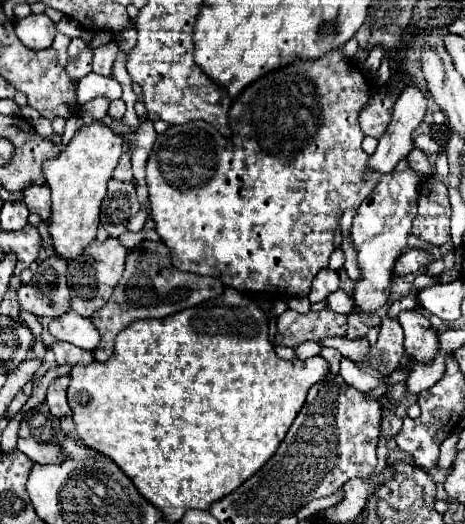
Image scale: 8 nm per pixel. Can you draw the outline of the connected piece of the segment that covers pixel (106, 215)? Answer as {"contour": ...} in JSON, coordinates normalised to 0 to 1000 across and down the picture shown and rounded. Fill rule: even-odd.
{"contour":[[[237,344],[232,366],[219,385],[215,420],[219,431],[232,439],[241,454],[271,443],[275,420],[297,408],[297,378],[292,378],[292,355],[284,347],[258,347]]]}

